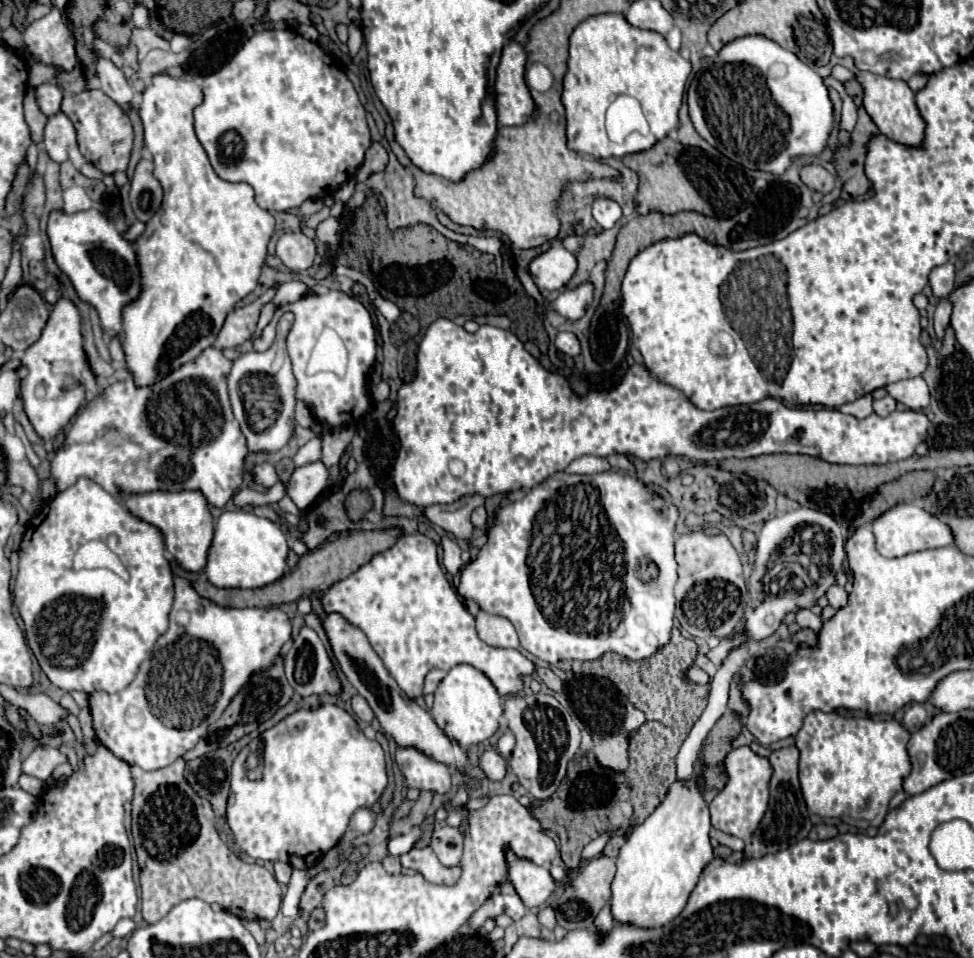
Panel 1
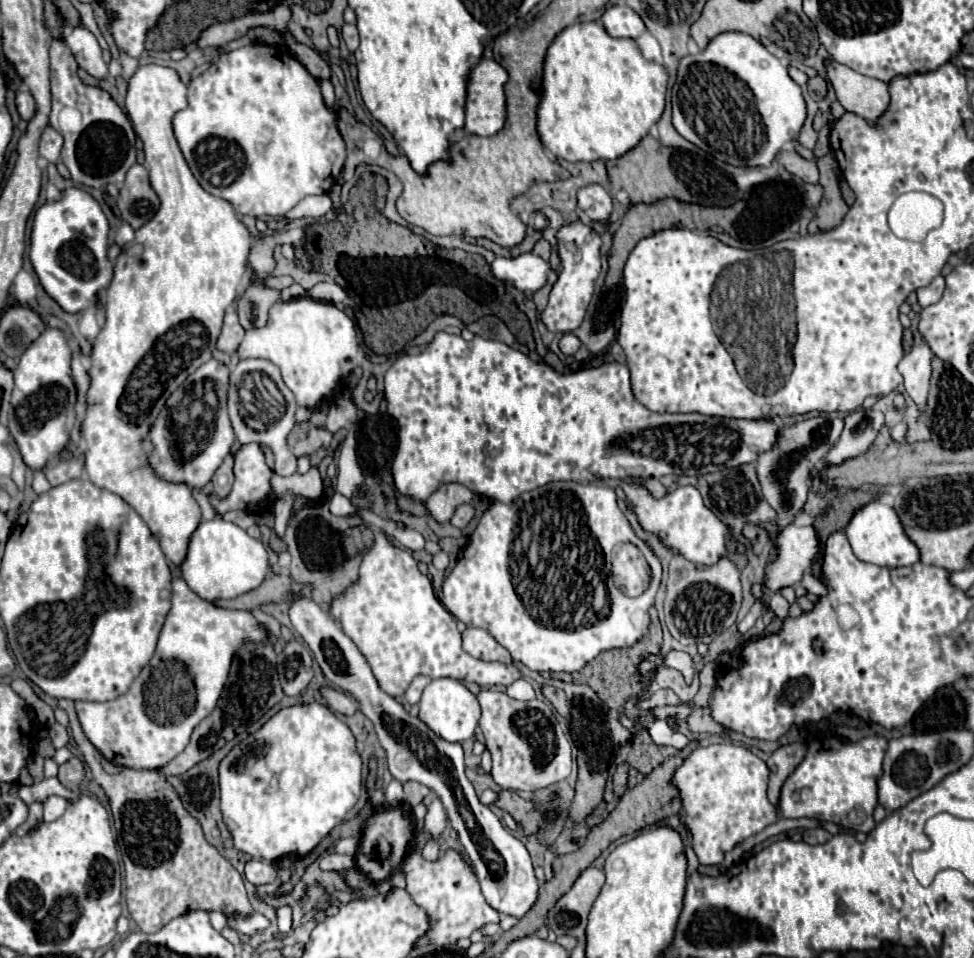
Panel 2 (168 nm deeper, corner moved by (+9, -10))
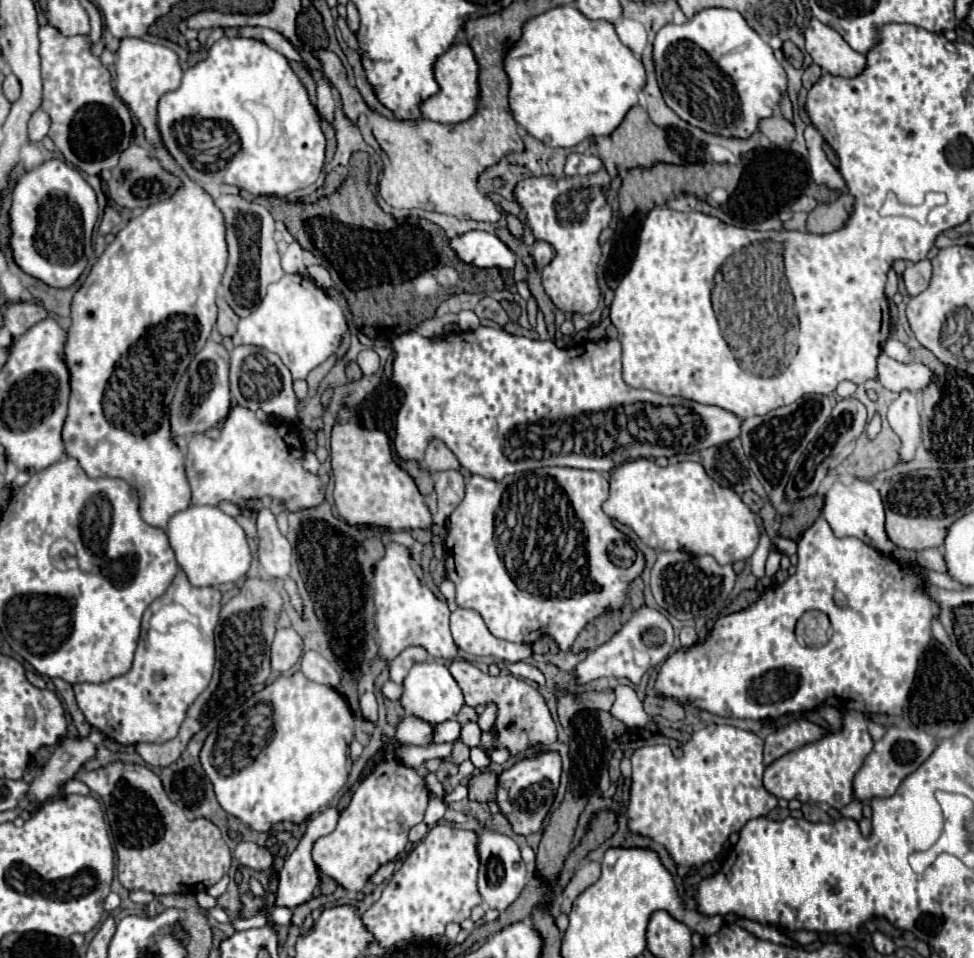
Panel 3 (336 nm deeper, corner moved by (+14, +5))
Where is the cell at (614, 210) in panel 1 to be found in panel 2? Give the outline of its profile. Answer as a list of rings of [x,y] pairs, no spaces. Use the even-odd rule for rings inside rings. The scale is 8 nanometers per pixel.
[[[599,184],[581,188],[577,192],[577,200],[579,200],[581,214],[593,222],[607,222],[613,212],[613,202],[611,202],[609,192],[607,192],[607,188],[603,188]]]

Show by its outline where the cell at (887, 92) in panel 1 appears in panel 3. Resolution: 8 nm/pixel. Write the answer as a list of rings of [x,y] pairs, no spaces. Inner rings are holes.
[[[816,17],[810,19],[810,25],[806,27],[806,51],[822,67],[822,71],[842,75],[842,77],[854,77],[858,75],[864,65],[866,57],[858,51],[854,51],[840,33],[836,33],[832,27],[824,25]]]

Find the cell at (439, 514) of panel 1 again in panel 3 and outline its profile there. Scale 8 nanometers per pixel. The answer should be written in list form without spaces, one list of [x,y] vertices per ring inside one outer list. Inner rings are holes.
[[[430,439],[424,453],[424,465],[432,473],[442,471],[442,469],[460,469],[456,455],[440,439]]]

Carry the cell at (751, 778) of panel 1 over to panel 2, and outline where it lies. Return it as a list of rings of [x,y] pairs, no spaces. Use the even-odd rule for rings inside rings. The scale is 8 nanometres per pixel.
[[[713,744],[707,748],[697,748],[691,756],[677,768],[673,776],[673,784],[679,788],[683,800],[683,822],[693,832],[693,848],[699,856],[701,864],[721,864],[725,852],[733,846],[741,844],[745,838],[761,832],[765,826],[777,820],[777,810],[767,800],[767,778],[769,768],[767,764],[751,754],[747,748],[737,744]]]

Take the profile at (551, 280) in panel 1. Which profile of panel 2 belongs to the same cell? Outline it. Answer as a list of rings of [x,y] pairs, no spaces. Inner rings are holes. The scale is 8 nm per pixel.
[[[521,254],[517,258],[495,258],[491,272],[505,284],[521,292],[537,292],[547,284],[551,264],[537,254]]]

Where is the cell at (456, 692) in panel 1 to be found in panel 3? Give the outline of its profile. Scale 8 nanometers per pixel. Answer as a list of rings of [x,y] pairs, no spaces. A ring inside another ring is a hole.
[[[438,661],[416,663],[408,671],[406,679],[402,681],[402,687],[404,687],[404,691],[402,691],[402,697],[400,697],[400,705],[404,707],[406,715],[418,717],[418,719],[432,723],[432,725],[454,719],[464,705],[462,691],[458,689],[458,683],[454,681],[454,677],[450,677],[450,671],[446,669],[446,665],[438,663]]]

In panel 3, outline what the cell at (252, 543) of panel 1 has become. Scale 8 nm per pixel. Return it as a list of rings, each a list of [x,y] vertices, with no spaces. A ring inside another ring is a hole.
[[[190,505],[168,521],[166,533],[178,565],[196,587],[218,587],[222,583],[232,583],[242,579],[250,569],[252,553],[242,527],[218,507]]]

